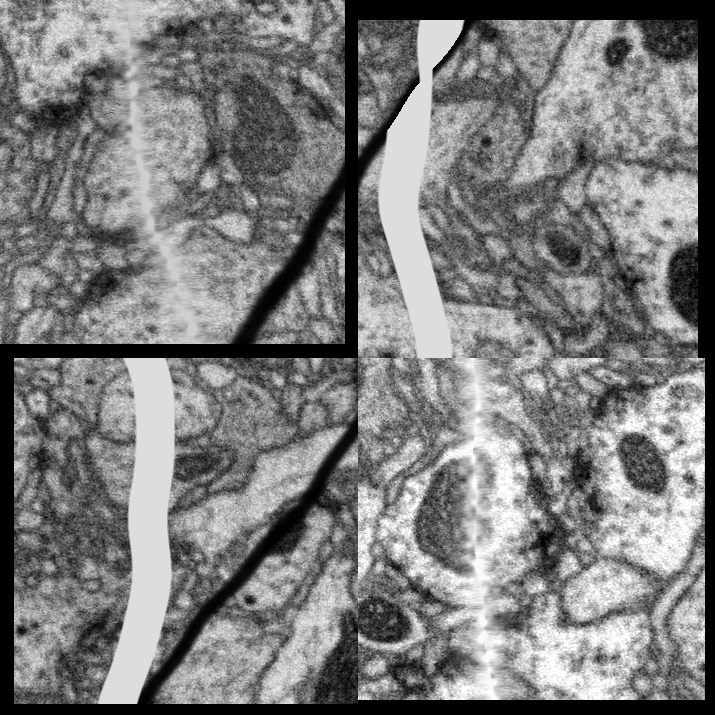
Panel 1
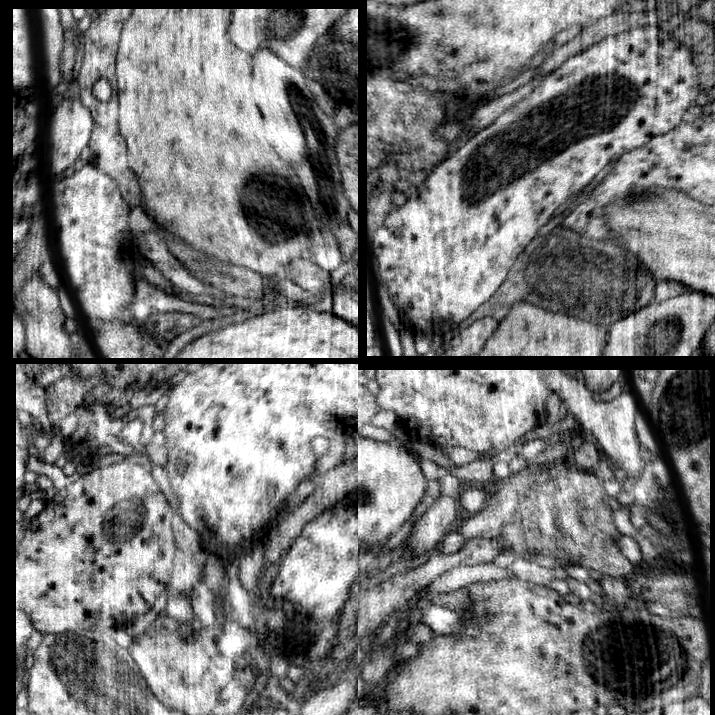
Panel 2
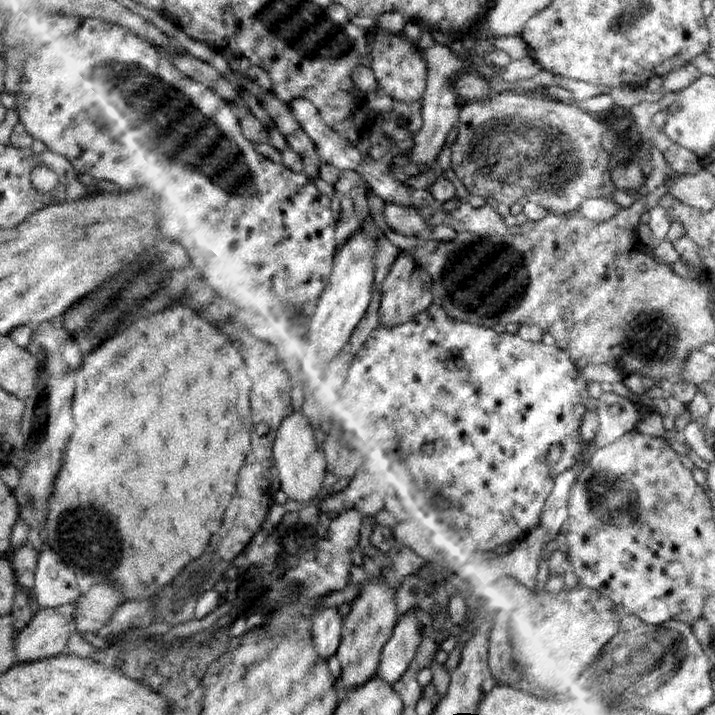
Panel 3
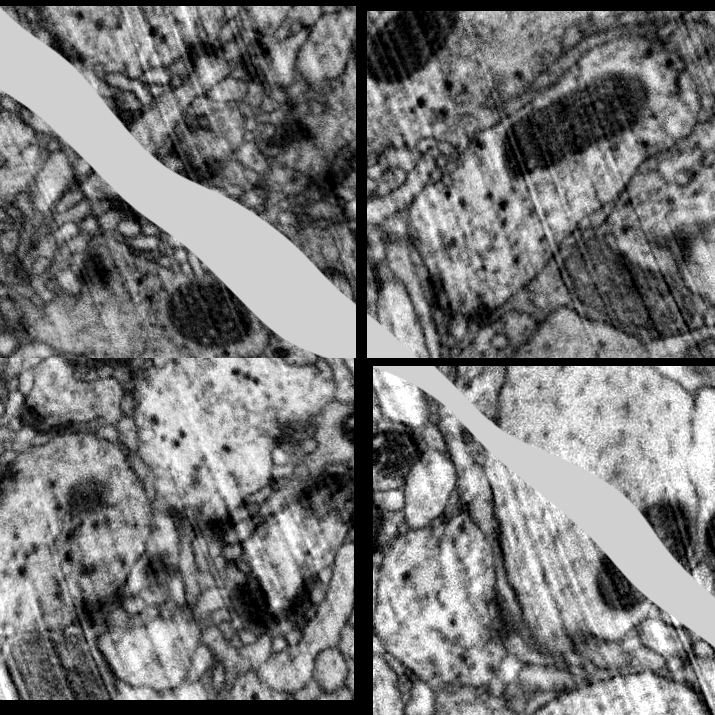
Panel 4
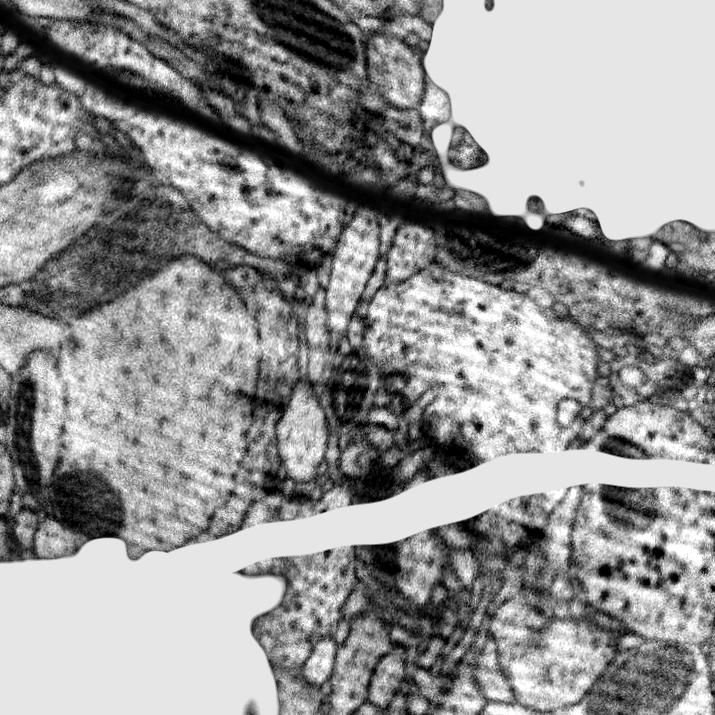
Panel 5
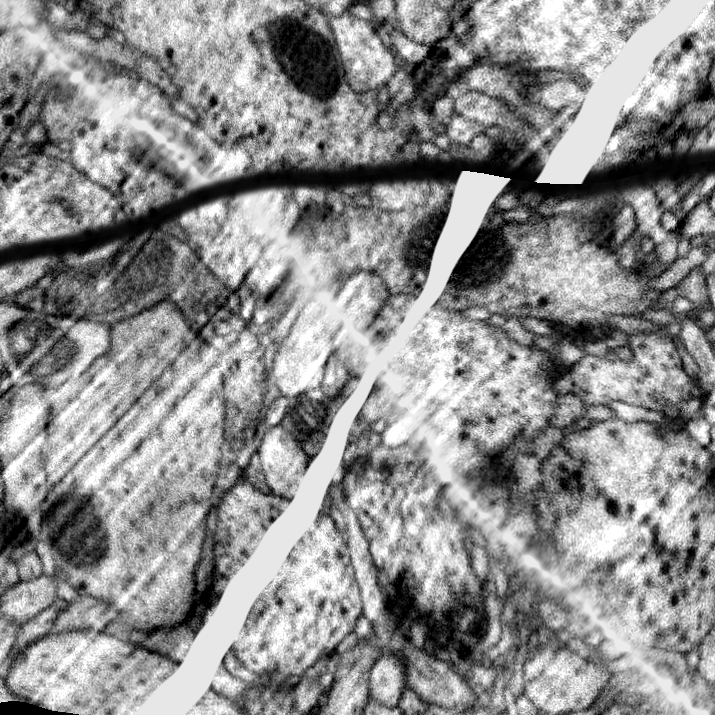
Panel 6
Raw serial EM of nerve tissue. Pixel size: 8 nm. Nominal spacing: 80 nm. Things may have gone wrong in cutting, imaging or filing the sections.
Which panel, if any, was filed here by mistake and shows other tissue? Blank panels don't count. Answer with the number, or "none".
1

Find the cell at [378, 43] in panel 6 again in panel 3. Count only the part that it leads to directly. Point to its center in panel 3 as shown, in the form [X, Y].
[398, 67]

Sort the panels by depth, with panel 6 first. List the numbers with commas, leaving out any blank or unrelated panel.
6, 4, 2, 5, 3

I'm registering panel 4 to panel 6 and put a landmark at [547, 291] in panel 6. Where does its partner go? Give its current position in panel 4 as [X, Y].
[143, 337]

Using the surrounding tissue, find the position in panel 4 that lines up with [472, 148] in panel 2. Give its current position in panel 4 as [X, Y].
[506, 125]

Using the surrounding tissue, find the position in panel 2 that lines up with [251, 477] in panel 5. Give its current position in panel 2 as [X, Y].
[113, 156]

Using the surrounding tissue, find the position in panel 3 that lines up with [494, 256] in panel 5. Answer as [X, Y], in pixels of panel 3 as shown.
[486, 298]

